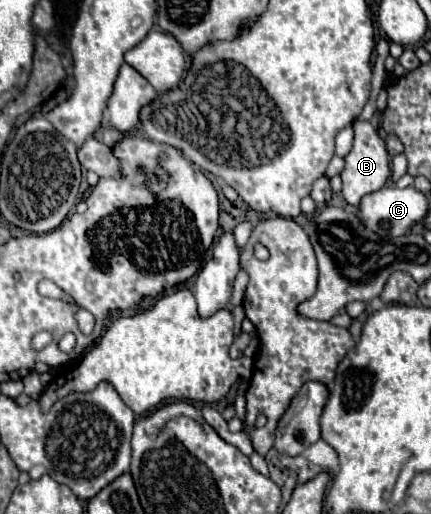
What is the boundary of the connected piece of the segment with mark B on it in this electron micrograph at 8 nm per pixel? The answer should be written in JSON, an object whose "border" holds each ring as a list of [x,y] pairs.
{"border":[[[357,120],[353,124],[353,130],[355,130],[355,142],[351,152],[345,156],[345,170],[341,172],[341,178],[343,178],[343,198],[347,200],[349,206],[359,208],[359,202],[365,194],[377,192],[387,184],[387,180],[391,178],[391,168],[385,142],[379,138],[373,124],[367,120]]]}

